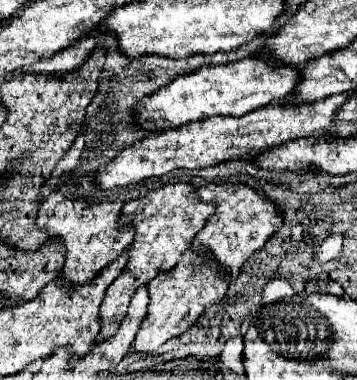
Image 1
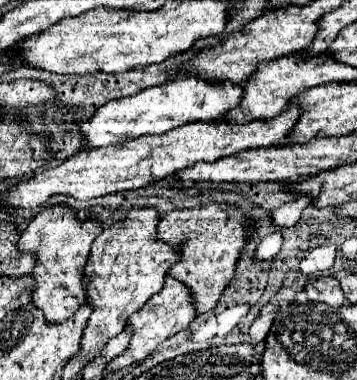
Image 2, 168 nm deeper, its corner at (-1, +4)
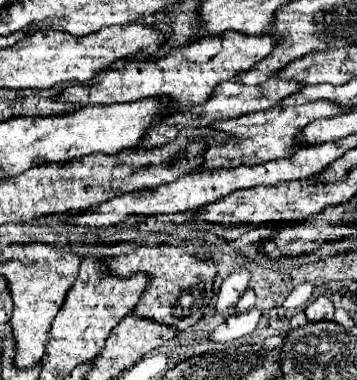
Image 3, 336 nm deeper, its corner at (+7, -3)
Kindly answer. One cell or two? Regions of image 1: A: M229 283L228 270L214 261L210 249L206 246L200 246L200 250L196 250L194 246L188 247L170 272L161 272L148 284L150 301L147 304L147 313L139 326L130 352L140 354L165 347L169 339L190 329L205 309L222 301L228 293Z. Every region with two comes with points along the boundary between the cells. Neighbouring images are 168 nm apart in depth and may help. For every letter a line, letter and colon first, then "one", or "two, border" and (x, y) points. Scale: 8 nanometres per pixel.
A: one

